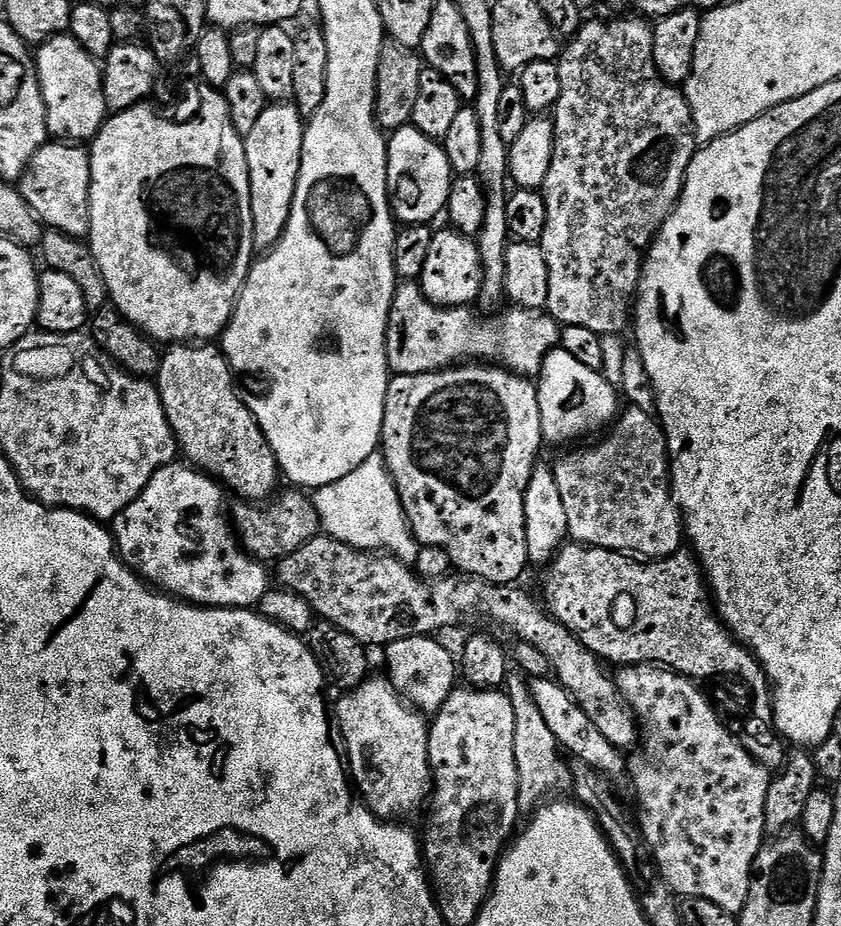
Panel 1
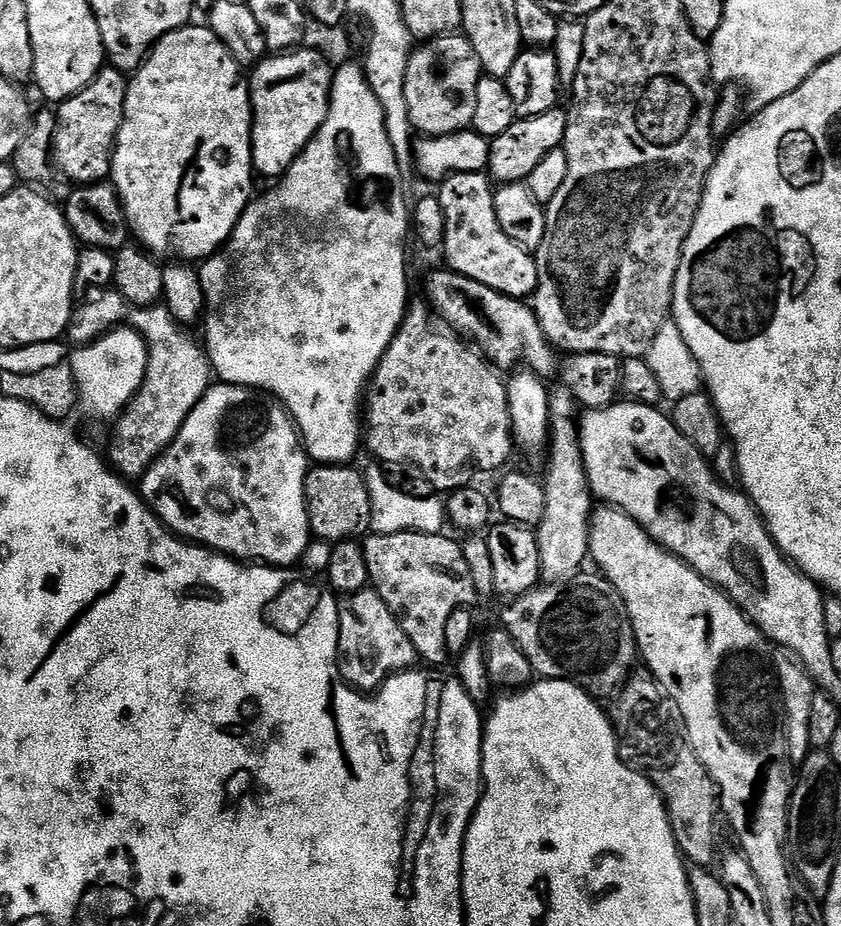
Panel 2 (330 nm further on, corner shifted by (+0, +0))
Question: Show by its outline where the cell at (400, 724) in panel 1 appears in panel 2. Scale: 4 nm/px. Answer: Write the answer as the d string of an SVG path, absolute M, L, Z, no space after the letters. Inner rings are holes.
M371 586L343 597L340 604L338 652L342 657L338 667L343 683L364 694L375 693L389 676L411 669L415 665L412 663L418 660L400 621Z

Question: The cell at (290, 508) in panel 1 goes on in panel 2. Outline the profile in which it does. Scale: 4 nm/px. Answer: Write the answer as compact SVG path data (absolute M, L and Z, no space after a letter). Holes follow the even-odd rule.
M316 466L304 483L304 500L308 504L308 527L313 537L339 542L369 535L372 526L372 503L368 483L352 466Z

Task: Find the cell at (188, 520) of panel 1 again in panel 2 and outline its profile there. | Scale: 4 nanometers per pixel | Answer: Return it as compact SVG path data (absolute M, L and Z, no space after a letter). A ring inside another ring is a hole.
M213 383L186 418L186 422L180 427L180 433L175 440L164 449L161 455L156 457L156 461L144 471L144 475L139 477L138 491L144 503L155 512L156 519L164 525L169 533L229 558L235 558L240 562L259 562L264 566L287 569L289 566L299 565L303 561L304 551L310 543L308 504L304 500L304 483L310 471L310 457L304 451L300 433L296 431L296 425L292 423L291 417L283 407L276 402L263 404L262 401L256 399L260 398L253 389L242 388L238 384Z

